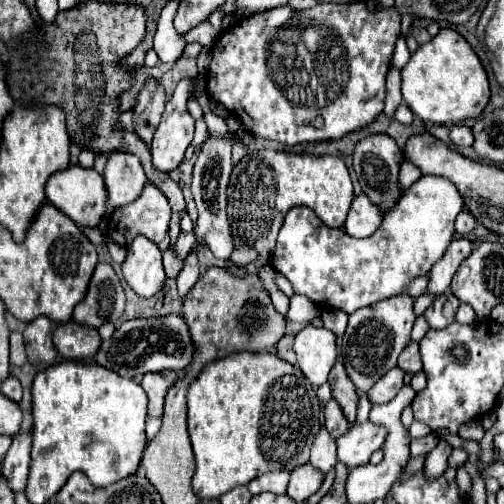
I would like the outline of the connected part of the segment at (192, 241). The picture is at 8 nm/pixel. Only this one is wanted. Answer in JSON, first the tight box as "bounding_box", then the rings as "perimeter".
{"bounding_box":[176,231,206,259],"perimeter":[[[192,231],[192,233],[180,233],[180,237],[178,237],[178,241],[176,241],[176,253],[178,253],[178,257],[184,259],[194,247],[206,247],[206,243],[198,241],[194,231]]]}

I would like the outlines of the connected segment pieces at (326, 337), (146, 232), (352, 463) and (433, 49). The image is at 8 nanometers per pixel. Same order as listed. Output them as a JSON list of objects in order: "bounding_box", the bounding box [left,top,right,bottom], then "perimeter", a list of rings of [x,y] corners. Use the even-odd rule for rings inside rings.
[{"bounding_box":[294,325,338,387],"perimeter":[[[308,325],[296,335],[294,351],[298,355],[300,371],[314,387],[320,387],[328,379],[328,373],[338,357],[334,333],[324,327]]]},{"bounding_box":[108,183,170,247],"perimeter":[[[148,183],[142,197],[120,209],[114,209],[108,219],[108,235],[122,247],[130,247],[138,235],[160,243],[168,235],[170,205],[156,185]]]},{"bounding_box":[336,421,388,469],"perimeter":[[[372,421],[352,425],[348,433],[344,433],[340,439],[336,439],[338,461],[348,465],[350,469],[368,463],[370,455],[384,445],[386,435],[388,435],[386,427],[376,425]]]},{"bounding_box":[402,29,490,125],"perimeter":[[[442,29],[432,41],[418,47],[418,51],[412,53],[408,65],[402,69],[402,95],[406,105],[412,109],[412,113],[418,115],[422,121],[436,125],[454,125],[464,119],[478,117],[482,113],[482,109],[490,99],[490,87],[488,87],[486,71],[478,55],[470,47],[470,43],[454,29]]]}]

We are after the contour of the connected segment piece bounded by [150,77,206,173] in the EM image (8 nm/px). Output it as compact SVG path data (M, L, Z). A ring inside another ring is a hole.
M184 77L178 81L176 89L174 89L174 95L172 99L166 103L166 111L162 115L162 121L154 133L154 141L152 141L152 161L154 161L154 167L158 171L164 171L164 173L170 173L174 171L182 159L184 159L184 153L188 149L188 145L192 143L192 137L194 137L194 117L188 113L188 101L194 97L196 91L206 91L206 83L204 79L192 79L192 77Z

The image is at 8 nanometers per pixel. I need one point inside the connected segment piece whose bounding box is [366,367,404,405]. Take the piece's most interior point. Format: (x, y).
(385, 390)

